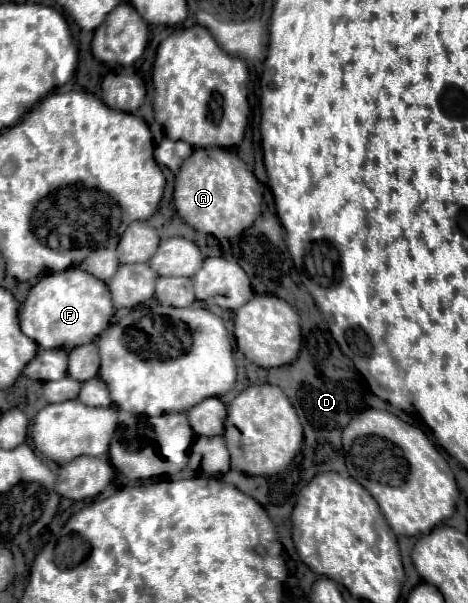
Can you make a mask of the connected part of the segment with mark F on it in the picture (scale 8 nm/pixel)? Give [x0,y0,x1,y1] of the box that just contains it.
[21,265,117,349]

